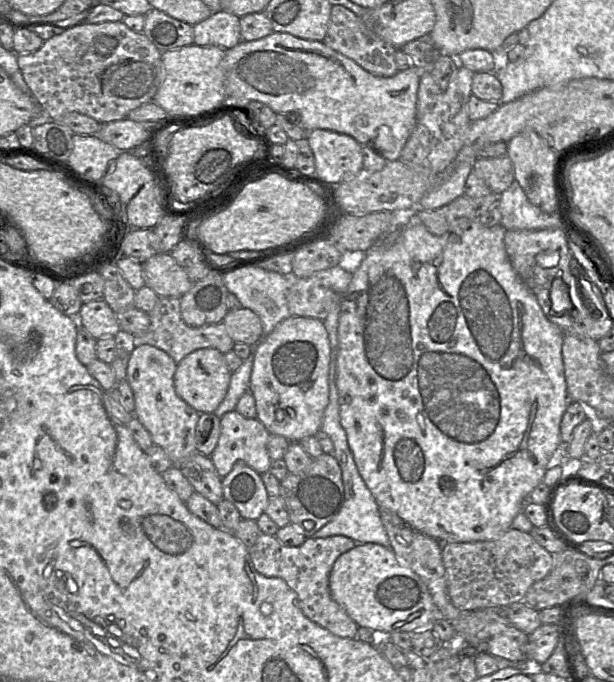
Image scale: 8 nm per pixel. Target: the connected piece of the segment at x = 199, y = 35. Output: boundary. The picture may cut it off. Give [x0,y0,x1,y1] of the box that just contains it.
[193,9,242,50]

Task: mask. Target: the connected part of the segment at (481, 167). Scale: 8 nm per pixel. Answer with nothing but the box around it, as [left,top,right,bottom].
[473,155,515,196]

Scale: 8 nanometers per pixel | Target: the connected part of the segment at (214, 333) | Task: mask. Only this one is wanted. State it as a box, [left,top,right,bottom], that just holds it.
[134,297,235,363]

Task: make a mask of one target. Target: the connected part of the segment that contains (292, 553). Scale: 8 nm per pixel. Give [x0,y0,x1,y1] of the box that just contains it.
[249,533,358,638]

